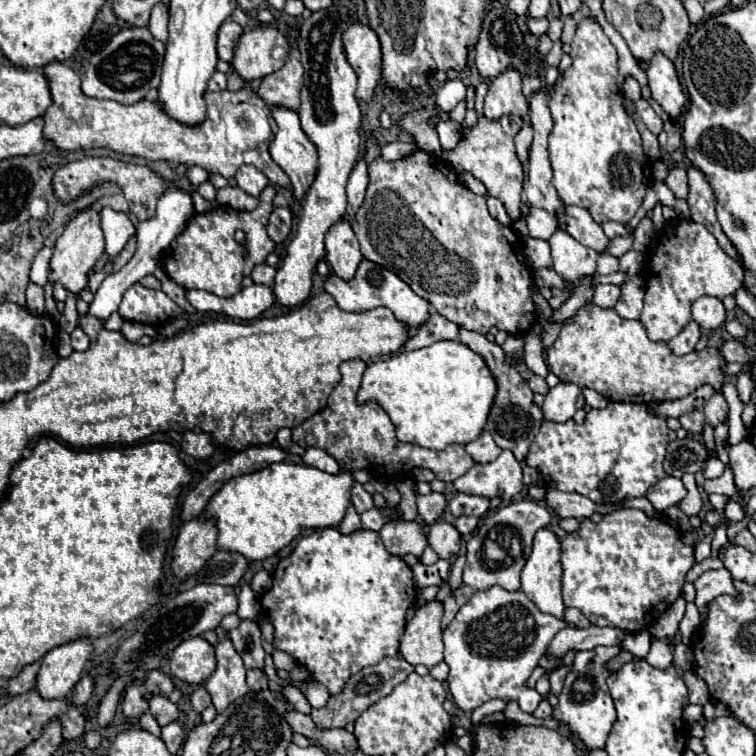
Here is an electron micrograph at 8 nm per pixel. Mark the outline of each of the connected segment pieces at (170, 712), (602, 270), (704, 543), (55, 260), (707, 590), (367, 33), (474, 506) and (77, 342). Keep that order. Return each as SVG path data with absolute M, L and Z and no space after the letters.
M154 696L150 700L150 714L158 720L160 726L166 726L178 718L178 706L166 696Z
M600 254L598 256L598 274L606 276L606 274L614 274L618 272L618 258L610 256L610 254Z
M714 532L704 536L704 538L696 544L696 562L700 562L700 560L704 560L704 558L708 558L708 556L711 555L711 542L713 537Z
M94 208L78 210L68 220L64 234L56 240L54 256L52 256L52 262L50 262L50 268L52 268L50 278L54 282L60 282L68 292L78 294L82 288L86 288L88 272L98 262L102 252L104 252L104 236L102 236L102 228L100 228L100 212L94 210Z
M726 568L720 570L708 570L704 572L698 580L694 580L694 588L696 588L696 606L700 610L700 616L704 620L704 612L706 612L706 604L710 600L714 600L720 594L734 594L734 586L732 586L732 576Z
M352 24L344 32L344 54L358 76L356 98L368 102L382 78L382 50L370 26Z
M456 494L450 502L452 514L458 516L482 516L488 510L488 500L480 496L470 496L470 494Z
M76 328L76 330L70 334L70 338L72 338L72 348L74 348L74 350L82 352L82 350L88 348L88 336L82 332L82 328Z

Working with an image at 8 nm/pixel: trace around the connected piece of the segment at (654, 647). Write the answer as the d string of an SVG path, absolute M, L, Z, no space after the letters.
M652 638L650 652L648 652L648 662L656 668L668 668L672 664L672 648L668 646L668 640Z

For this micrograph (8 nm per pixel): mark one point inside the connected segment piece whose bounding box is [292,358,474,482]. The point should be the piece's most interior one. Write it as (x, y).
(360, 436)

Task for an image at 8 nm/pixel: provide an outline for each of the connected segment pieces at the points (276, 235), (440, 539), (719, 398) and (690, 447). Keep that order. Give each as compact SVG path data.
M274 208L270 214L270 222L268 222L268 236L280 244L282 240L286 240L286 236L292 230L292 212L290 208Z
M436 522L428 530L428 544L438 554L438 558L452 560L460 548L460 534L452 524Z
M714 394L708 404L704 406L704 414L706 414L706 422L716 428L720 422L724 422L724 418L728 418L728 404L724 400L722 394Z
M684 438L684 440L674 440L668 444L668 454L664 460L664 470L670 476L682 478L686 472L698 472L702 462L708 458L706 446L700 444L698 440Z

